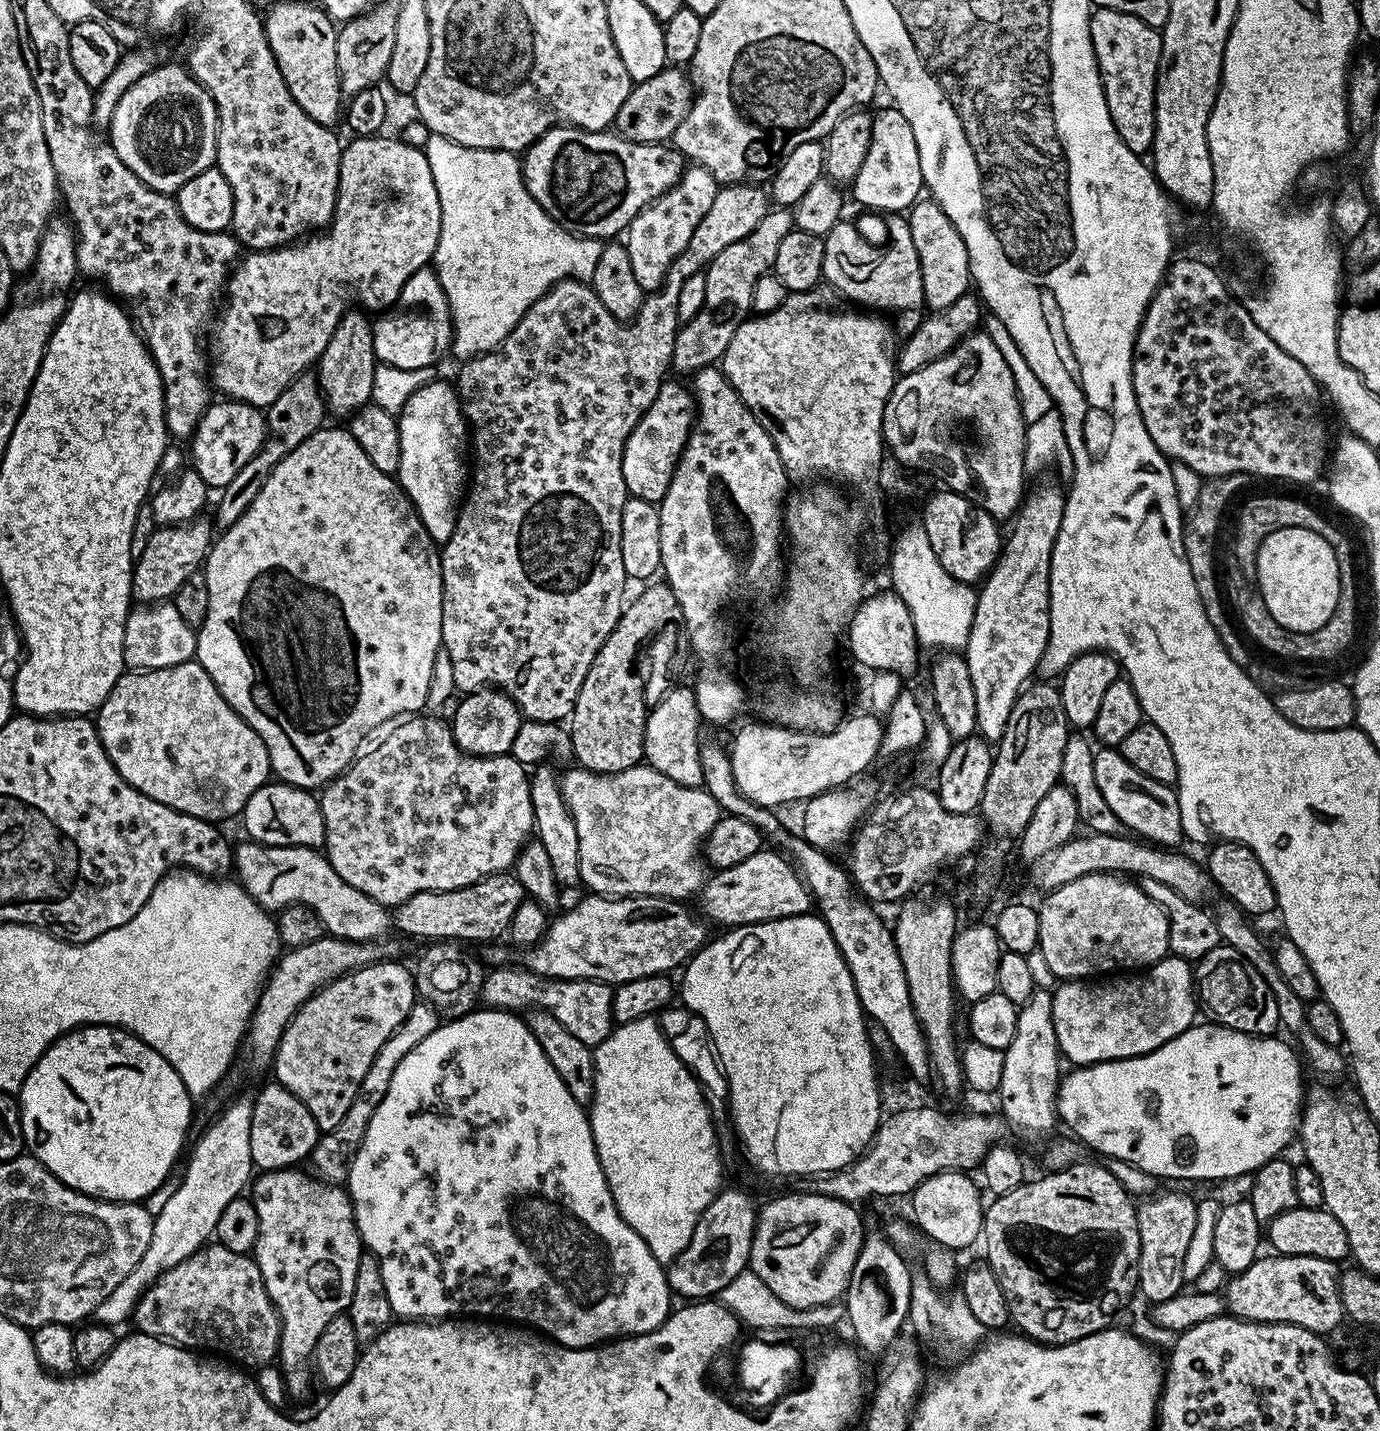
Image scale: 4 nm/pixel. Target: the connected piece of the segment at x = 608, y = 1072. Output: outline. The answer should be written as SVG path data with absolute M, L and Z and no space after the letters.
M643 1016L641 1020L613 1027L612 1033L594 1049L592 1057L596 1067L596 1077L588 1121L592 1127L592 1137L598 1162L602 1166L602 1174L614 1198L614 1206L618 1214L622 1214L626 1226L630 1226L630 1230L634 1230L634 1234L638 1234L638 1238L642 1238L642 1242L650 1246L650 1254L654 1254L654 1258L658 1258L660 1264L667 1266L678 1258L678 1254L682 1254L682 1250L686 1250L700 1215L706 1210L706 1206L710 1206L710 1202L714 1202L714 1198L721 1192L722 1185L725 1183L723 1182L724 1168L720 1165L722 1148L716 1138L716 1125L713 1124L712 1116L708 1112L708 1104L704 1101L704 1089L701 1088L692 1071L680 1061L678 1054L674 1054L672 1043L668 1041L659 1023L652 1016Z

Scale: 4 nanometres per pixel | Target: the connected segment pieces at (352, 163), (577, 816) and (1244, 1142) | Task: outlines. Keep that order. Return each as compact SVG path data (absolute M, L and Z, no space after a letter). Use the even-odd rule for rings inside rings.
M377 134L374 136L358 136L343 145L340 153L340 177L338 178L338 190L336 191L336 205L332 214L332 222L327 228L309 234L283 248L269 248L267 250L252 250L247 253L233 267L226 285L226 299L223 301L224 313L220 316L220 325L216 328L216 369L211 369L210 380L225 397L233 400L242 400L246 404L253 404L254 407L264 410L274 402L290 386L290 382L296 376L307 373L308 368L317 363L320 355L326 350L326 342L330 342L330 334L338 326L341 316L349 311L351 300L357 300L359 307L364 310L368 308L380 308L388 310L393 307L410 274L414 274L419 268L429 267L433 254L438 246L438 234L442 226L442 206L438 202L438 186L434 186L434 174L430 174L430 162L424 148L415 148L407 144L403 138L396 140L392 136Z
M641 762L632 768L627 768L621 772L591 772L579 766L572 766L568 773L560 776L560 789L562 798L574 818L574 826L578 826L578 858L580 859L580 878L589 893L602 896L664 896L667 900L687 901L687 896L695 897L703 889L706 883L705 861L702 859L702 849L704 840L714 830L714 826L719 822L722 811L711 797L710 793L703 787L691 788L690 786L678 786L674 778L666 778L658 770L654 770L647 762Z
M1203 1023L1187 1028L1185 1032L1146 1053L1145 1056L1131 1056L1125 1060L1104 1060L1101 1064L1073 1067L1073 1072L1069 1076L1067 1073L1061 1079L1056 1094L1056 1111L1062 1124L1068 1127L1065 1129L1089 1149L1097 1148L1102 1154L1101 1157L1125 1160L1127 1164L1138 1166L1151 1176L1165 1176L1168 1180L1228 1180L1231 1176L1247 1177L1255 1173L1266 1161L1277 1159L1283 1153L1280 1151L1297 1135L1302 1115L1302 1101L1306 1096L1306 1083L1304 1084L1303 1078L1300 1077L1302 1060L1297 1049L1287 1039L1284 1041L1276 1040L1277 1038L1257 1038L1245 1032L1235 1032L1232 1028L1224 1028L1220 1024Z

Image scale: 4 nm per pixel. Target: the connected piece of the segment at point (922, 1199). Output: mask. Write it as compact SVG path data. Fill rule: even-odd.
M963 1171L939 1172L928 1176L912 1191L912 1216L915 1227L920 1228L932 1239L933 1245L949 1250L968 1248L981 1239L984 1231L985 1201L980 1201L981 1189L977 1181ZM976 1184L977 1188L976 1189ZM916 1219L916 1220L915 1220ZM920 1227L920 1228L919 1228Z

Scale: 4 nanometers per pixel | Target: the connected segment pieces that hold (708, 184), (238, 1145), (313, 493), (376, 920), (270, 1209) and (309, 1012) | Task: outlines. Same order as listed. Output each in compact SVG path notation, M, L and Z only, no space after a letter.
M689 165L676 186L664 192L659 199L632 219L626 229L624 245L630 256L634 274L640 280L643 289L655 290L664 283L664 275L670 270L674 258L690 242L698 222L710 210L719 189L716 179L705 168L700 165Z
M240 1096L236 1100L236 1104L232 1104L204 1133L200 1136L200 1141L192 1148L192 1153L188 1156L188 1165L182 1169L181 1186L166 1201L166 1206L162 1212L158 1213L152 1221L152 1233L150 1234L150 1246L146 1246L146 1254L142 1254L142 1262L138 1262L138 1266L134 1266L134 1270L130 1274L126 1274L126 1278L122 1278L122 1282L118 1282L118 1286L114 1290L114 1294L107 1296L104 1301L98 1305L94 1313L94 1320L100 1326L120 1326L124 1319L131 1317L136 1310L136 1303L140 1301L142 1295L147 1288L150 1288L154 1281L160 1277L168 1269L178 1266L182 1262L186 1262L186 1258L190 1258L198 1251L199 1248L205 1247L213 1239L216 1227L218 1226L218 1218L222 1218L222 1214L226 1210L226 1206L230 1206L230 1202L234 1202L241 1195L240 1192L249 1187L250 1177L254 1172L254 1165L250 1158L250 1122L252 1121L252 1101L253 1097Z
M321 426L314 434L310 434L310 438L306 438L306 442L302 442L302 446L298 446L298 450L290 450L290 454L286 454L286 458L282 458L282 462L278 462L278 466L274 466L270 478L266 478L266 486L262 486L262 490L258 490L258 498L254 498L254 502L250 502L250 508L238 518L238 522L234 522L234 526L223 529L215 537L212 547L208 550L207 561L202 568L206 578L206 586L210 590L210 610L206 610L204 624L196 632L196 655L194 657L196 663L204 667L206 674L210 674L210 678L218 686L222 698L226 698L228 705L255 730L258 738L262 738L270 758L271 775L277 781L292 784L296 788L307 788L309 790L323 789L324 785L330 783L335 776L339 776L341 772L346 771L349 764L356 759L361 751L360 743L379 724L384 724L387 720L392 719L392 721L395 721L405 714L419 713L427 705L430 674L434 674L434 658L442 650L442 598L444 597L444 583L442 582L442 566L440 565L441 549L432 541L430 534L426 534L426 526L422 522L422 518L416 513L416 507L412 505L412 500L405 494L399 483L389 473L378 470L378 466L374 466L374 462L370 462L370 458L366 458L366 453L362 451L362 446L358 446L358 442L354 442L354 438L347 430L343 427L328 427Z
M247 843L235 845L234 876L240 887L245 888L248 896L254 898L261 908L279 910L291 904L301 904L318 914L327 935L343 940L380 940L387 937L384 935L388 928L390 932L389 909L362 894L362 890L354 890L350 882L338 878L338 870L330 866L323 851Z
M293 1166L261 1171L250 1188L258 1214L254 1259L280 1316L278 1367L292 1398L306 1395L314 1385L314 1346L322 1330L330 1326L330 1318L347 1309L362 1255L347 1191L300 1170Z
M396 962L371 964L330 982L300 1007L282 1034L274 1061L275 1079L286 1090L290 1090L290 1094L294 1094L298 1102L306 1106L306 1110L310 1110L321 1133L334 1130L334 1126L346 1118L346 1110L350 1110L350 1102L354 1102L354 1094L358 1094L358 1086L362 1078L366 1078L366 1070L370 1070L374 1054L378 1054L386 1038L390 1038L390 1034L402 1026L418 1000L413 969L392 963Z

